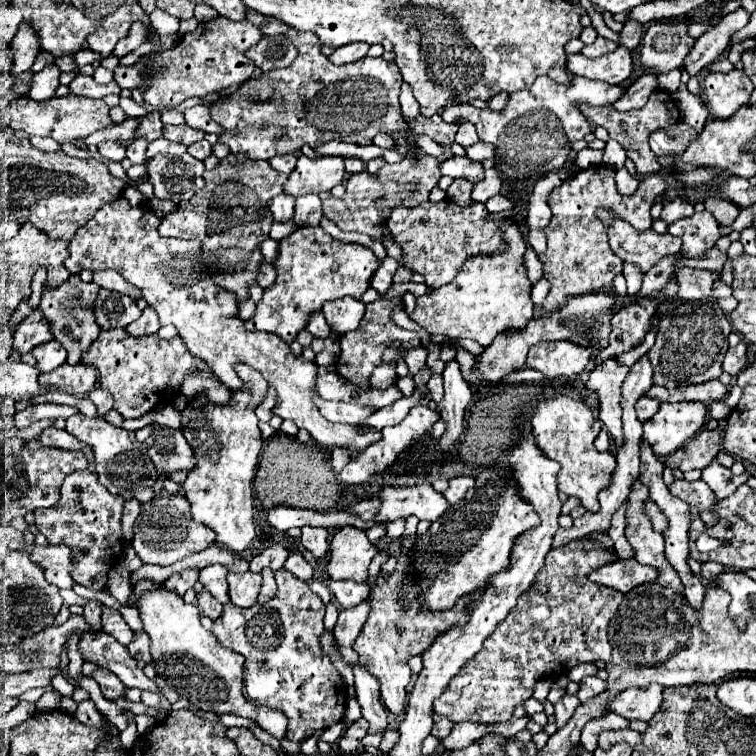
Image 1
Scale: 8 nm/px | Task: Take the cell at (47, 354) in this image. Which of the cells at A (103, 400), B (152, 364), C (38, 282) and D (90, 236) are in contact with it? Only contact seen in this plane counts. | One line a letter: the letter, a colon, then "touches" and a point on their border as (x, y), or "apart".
A: apart
B: apart
C: apart
D: apart

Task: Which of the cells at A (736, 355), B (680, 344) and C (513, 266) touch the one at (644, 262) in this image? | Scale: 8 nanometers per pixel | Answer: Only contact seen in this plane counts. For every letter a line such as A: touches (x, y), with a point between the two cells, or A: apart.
A: apart
B: apart
C: apart

